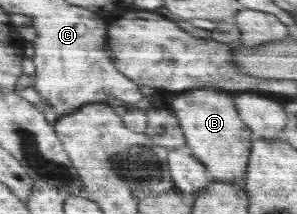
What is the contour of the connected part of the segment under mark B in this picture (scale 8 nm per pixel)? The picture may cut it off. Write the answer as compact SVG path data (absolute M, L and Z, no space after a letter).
M193 88L181 92L171 103L171 109L181 121L185 135L185 145L191 149L193 157L207 167L213 181L240 185L245 177L247 159L254 135L239 119L233 103L235 97L219 93L219 89Z

